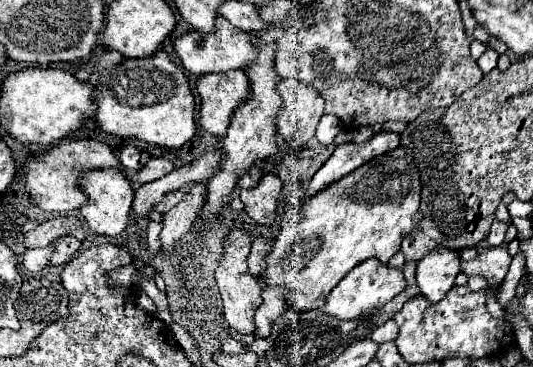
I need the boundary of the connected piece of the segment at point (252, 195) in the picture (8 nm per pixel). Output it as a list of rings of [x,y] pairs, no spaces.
[[[265,173],[259,181],[257,187],[253,189],[241,189],[241,201],[245,205],[247,215],[261,223],[261,225],[271,225],[275,219],[275,209],[277,209],[277,199],[281,193],[281,181],[273,173]]]

